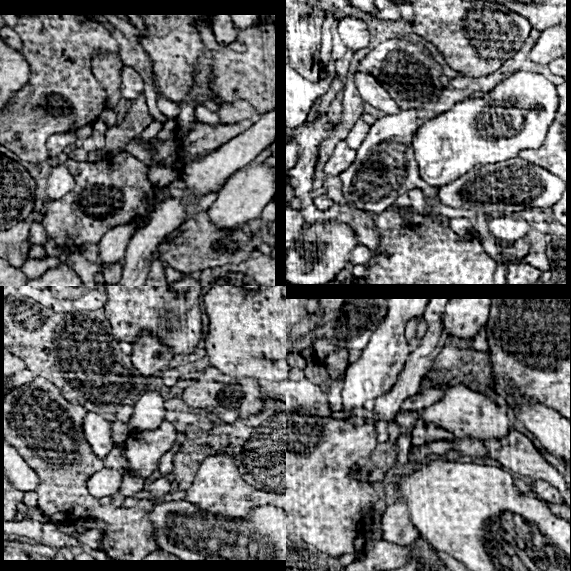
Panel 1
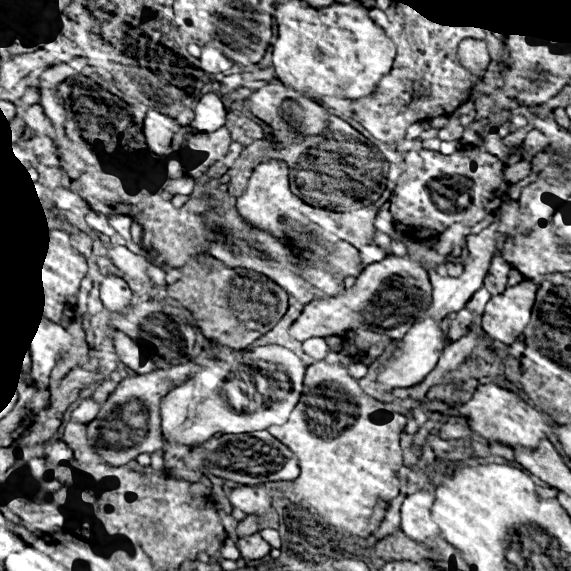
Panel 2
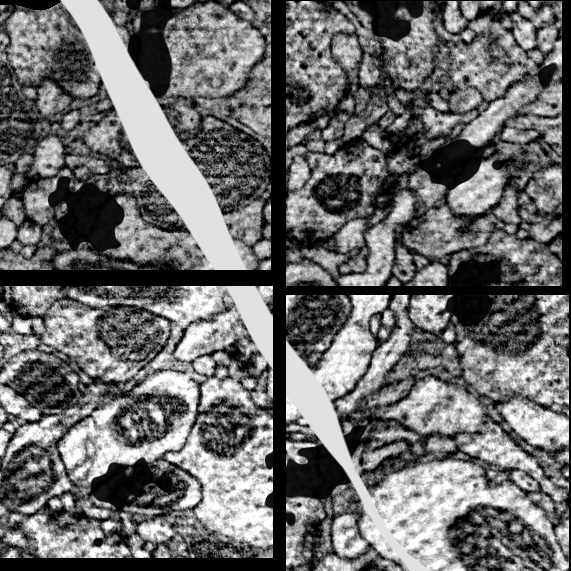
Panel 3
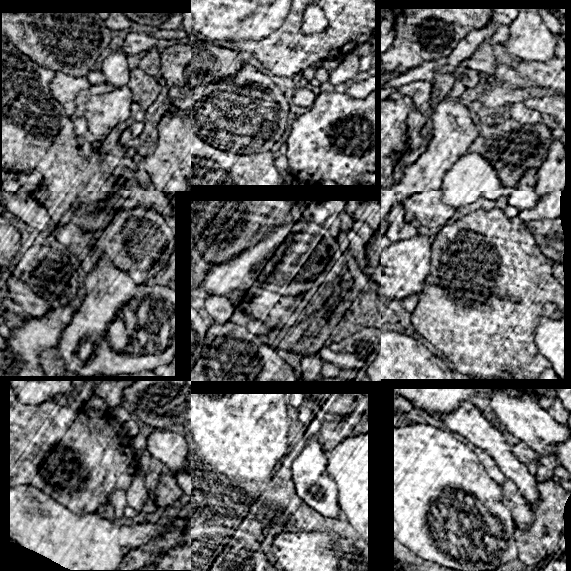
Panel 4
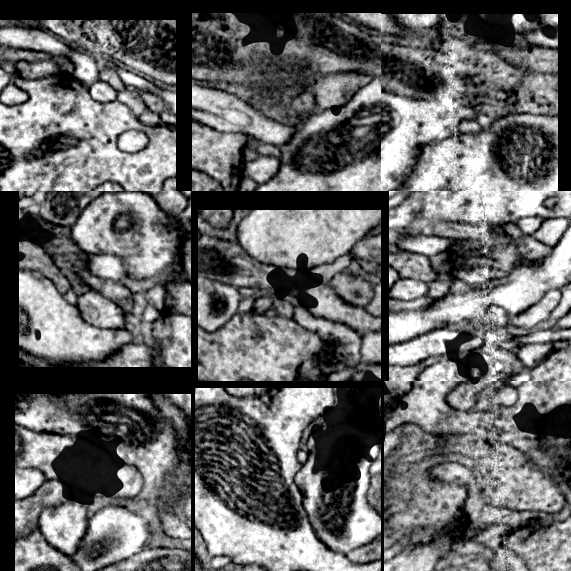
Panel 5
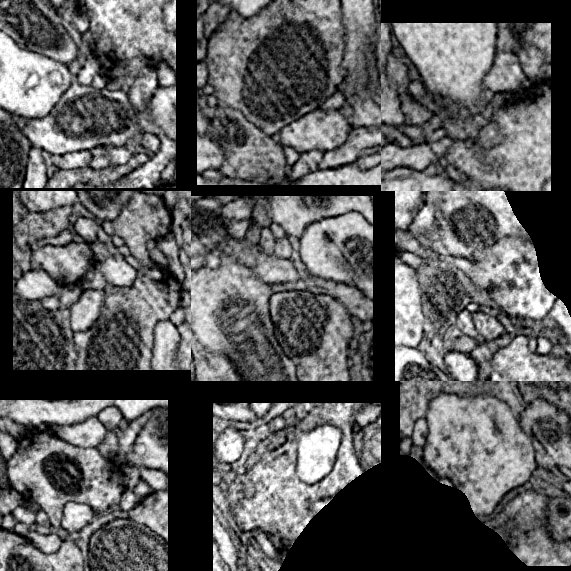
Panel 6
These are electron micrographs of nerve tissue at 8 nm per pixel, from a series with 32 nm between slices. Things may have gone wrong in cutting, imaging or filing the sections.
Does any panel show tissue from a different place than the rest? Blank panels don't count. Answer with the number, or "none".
5

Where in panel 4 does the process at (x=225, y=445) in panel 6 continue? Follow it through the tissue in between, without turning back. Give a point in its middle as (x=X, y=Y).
(x=5, y=243)

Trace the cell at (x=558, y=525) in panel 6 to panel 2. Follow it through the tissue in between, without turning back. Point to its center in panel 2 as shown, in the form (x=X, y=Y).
(x=213, y=60)

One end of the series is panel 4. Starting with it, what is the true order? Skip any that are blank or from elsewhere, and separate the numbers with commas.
4, 2, 3, 1, 6

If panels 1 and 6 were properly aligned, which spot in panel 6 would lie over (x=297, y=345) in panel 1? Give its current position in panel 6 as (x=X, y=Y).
(x=254, y=248)

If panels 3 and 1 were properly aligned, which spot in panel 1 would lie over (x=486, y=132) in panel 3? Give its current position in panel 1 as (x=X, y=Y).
(x=252, y=146)

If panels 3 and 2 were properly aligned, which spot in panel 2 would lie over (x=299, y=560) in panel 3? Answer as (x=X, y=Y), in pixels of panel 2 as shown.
(x=365, y=531)

